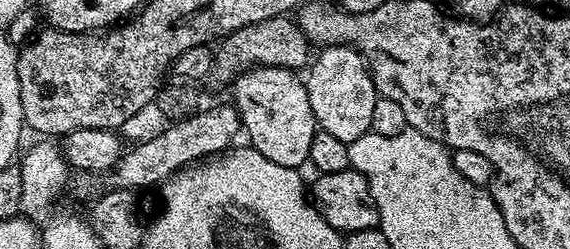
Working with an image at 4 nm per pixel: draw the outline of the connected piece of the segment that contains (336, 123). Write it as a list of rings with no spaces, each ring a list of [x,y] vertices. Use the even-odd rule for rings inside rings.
[[[327,46],[312,59],[309,78],[304,79],[307,96],[311,100],[311,112],[315,112],[318,127],[344,142],[354,142],[370,133],[371,116],[379,97],[367,63],[358,50],[351,46]]]

